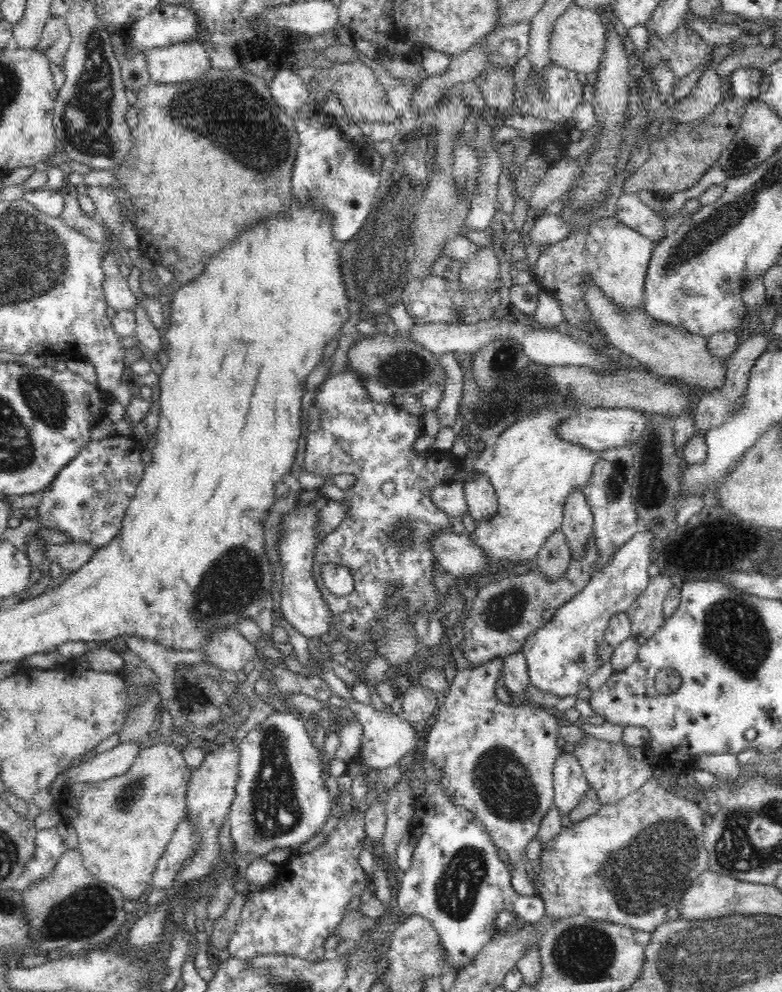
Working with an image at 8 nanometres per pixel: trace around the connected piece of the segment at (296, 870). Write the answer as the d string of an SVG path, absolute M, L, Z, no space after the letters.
M346 808L338 813L335 827L322 844L312 851L296 856L291 851L291 857L273 884L248 893L234 935L227 946L232 958L248 964L258 956L292 956L308 961L321 961L329 956L324 949L324 940L332 936L333 931L342 923L352 899L361 897L367 888L367 874L358 863L358 855L364 850L365 844L365 811Z

